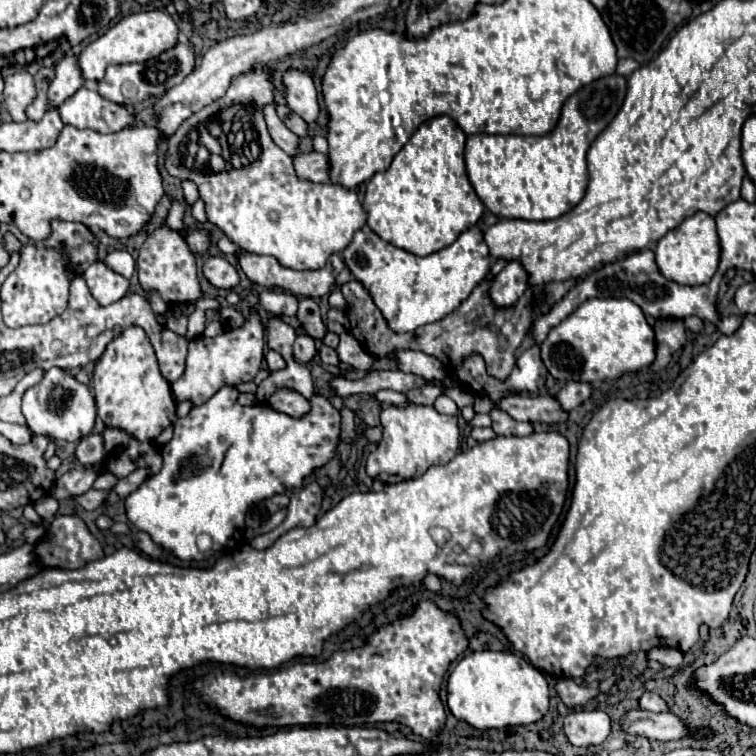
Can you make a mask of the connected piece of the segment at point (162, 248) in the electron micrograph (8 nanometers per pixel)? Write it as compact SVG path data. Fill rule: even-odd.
M158 226L148 240L144 242L140 254L138 254L138 278L144 292L150 296L152 290L158 290L160 298L170 306L196 302L202 298L202 288L196 274L196 258L192 250L188 250L188 244L184 242L184 236L180 232L174 232L166 226Z

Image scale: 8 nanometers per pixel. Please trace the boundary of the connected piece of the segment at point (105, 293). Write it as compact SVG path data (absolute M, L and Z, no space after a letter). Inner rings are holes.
M100 260L94 262L92 266L88 266L88 270L84 272L84 280L86 280L92 296L100 304L118 302L128 292L128 286L130 286L130 282L124 276L116 274Z

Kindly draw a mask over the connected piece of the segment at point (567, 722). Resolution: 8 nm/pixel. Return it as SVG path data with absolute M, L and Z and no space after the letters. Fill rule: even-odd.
M599 709L573 711L564 718L564 732L574 746L596 746L608 737L610 718Z

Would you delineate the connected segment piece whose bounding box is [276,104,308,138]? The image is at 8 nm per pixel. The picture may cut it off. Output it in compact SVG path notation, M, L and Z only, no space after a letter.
M276 106L276 112L278 112L278 116L282 118L282 122L294 132L294 134L298 134L300 138L304 138L304 136L308 136L308 124L296 114L296 112L292 112L288 106Z

